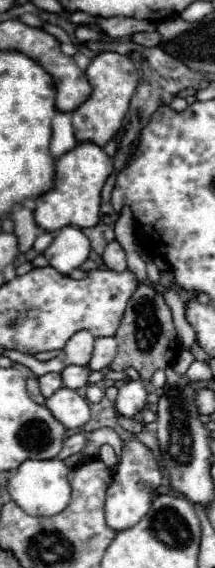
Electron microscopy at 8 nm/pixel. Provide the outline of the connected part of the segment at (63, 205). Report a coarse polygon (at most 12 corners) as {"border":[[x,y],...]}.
{"border":[[79,143],[39,195],[43,231],[95,227],[111,157]]}

